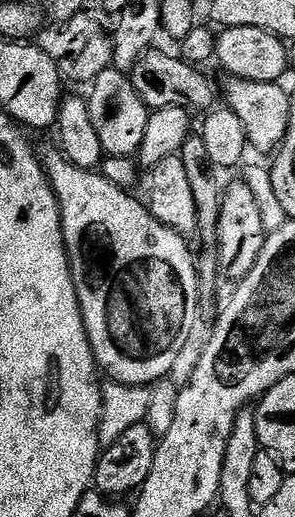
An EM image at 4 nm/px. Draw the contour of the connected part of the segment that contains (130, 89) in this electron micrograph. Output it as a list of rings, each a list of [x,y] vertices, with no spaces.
[[[113,66],[108,67],[95,78],[90,90],[90,96],[86,100],[88,114],[91,115],[92,127],[100,138],[103,153],[106,156],[137,157],[144,142],[144,130],[148,130],[151,109],[146,107],[140,94],[136,94],[129,75],[117,72]]]

